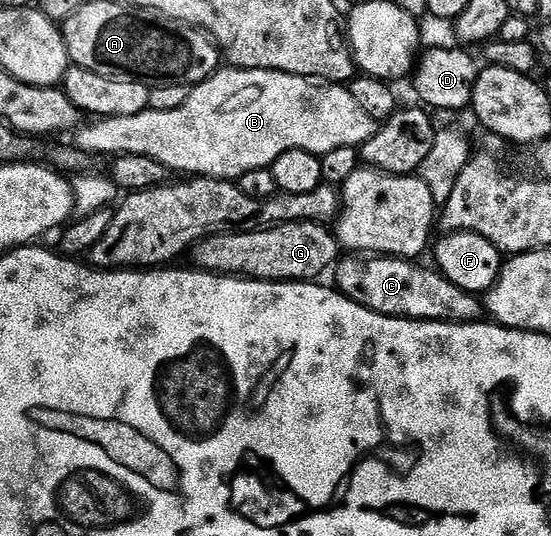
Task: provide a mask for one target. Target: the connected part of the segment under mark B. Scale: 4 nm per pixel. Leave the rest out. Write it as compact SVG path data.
M230 67L220 68L212 77L207 78L200 85L194 86L188 92L185 103L179 109L174 109L173 111L157 111L148 107L144 113L138 113L137 115L116 117L112 121L95 119L90 123L92 125L84 124L74 134L74 137L76 137L73 137L74 144L82 149L84 153L98 155L98 153L111 152L111 155L121 153L145 155L149 159L157 159L157 163L161 163L169 171L175 172L176 169L179 175L198 175L201 177L218 177L220 179L238 179L241 175L245 175L245 171L268 168L281 155L285 155L285 151L300 149L301 151L324 155L337 151L338 148L356 148L363 145L365 139L372 137L377 128L377 123L373 119L369 119L369 115L365 115L365 111L361 111L360 105L354 101L350 88L344 87L342 84L312 83L308 78L289 75L288 73L279 73L276 69L232 69Z

